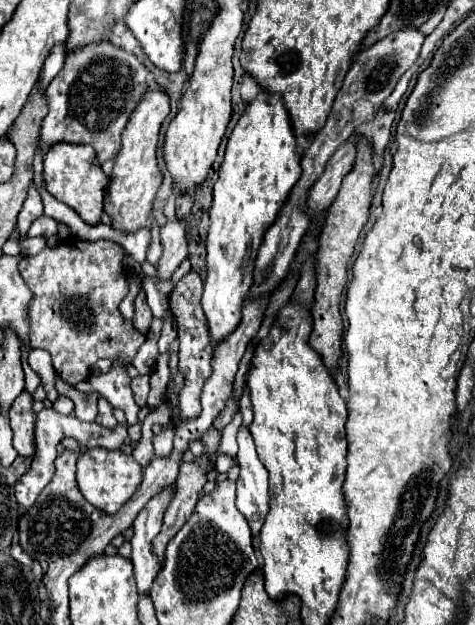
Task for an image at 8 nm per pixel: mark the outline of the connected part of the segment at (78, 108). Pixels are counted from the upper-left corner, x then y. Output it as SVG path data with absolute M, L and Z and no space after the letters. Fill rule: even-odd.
M110 39L76 47L68 53L62 71L46 89L50 111L42 121L40 139L46 147L60 141L84 141L94 145L100 163L114 161L120 151L120 133L146 91L148 69L136 55L110 43Z

